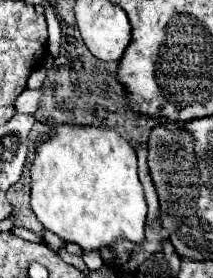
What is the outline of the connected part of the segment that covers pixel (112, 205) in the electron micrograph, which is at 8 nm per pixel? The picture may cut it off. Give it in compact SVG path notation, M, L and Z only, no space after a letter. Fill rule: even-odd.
M59 127L37 143L37 157L31 167L31 207L47 231L59 235L67 243L77 243L83 253L99 253L103 247L117 243L117 239L141 243L145 239L147 205L137 177L135 149L115 131L97 127Z

